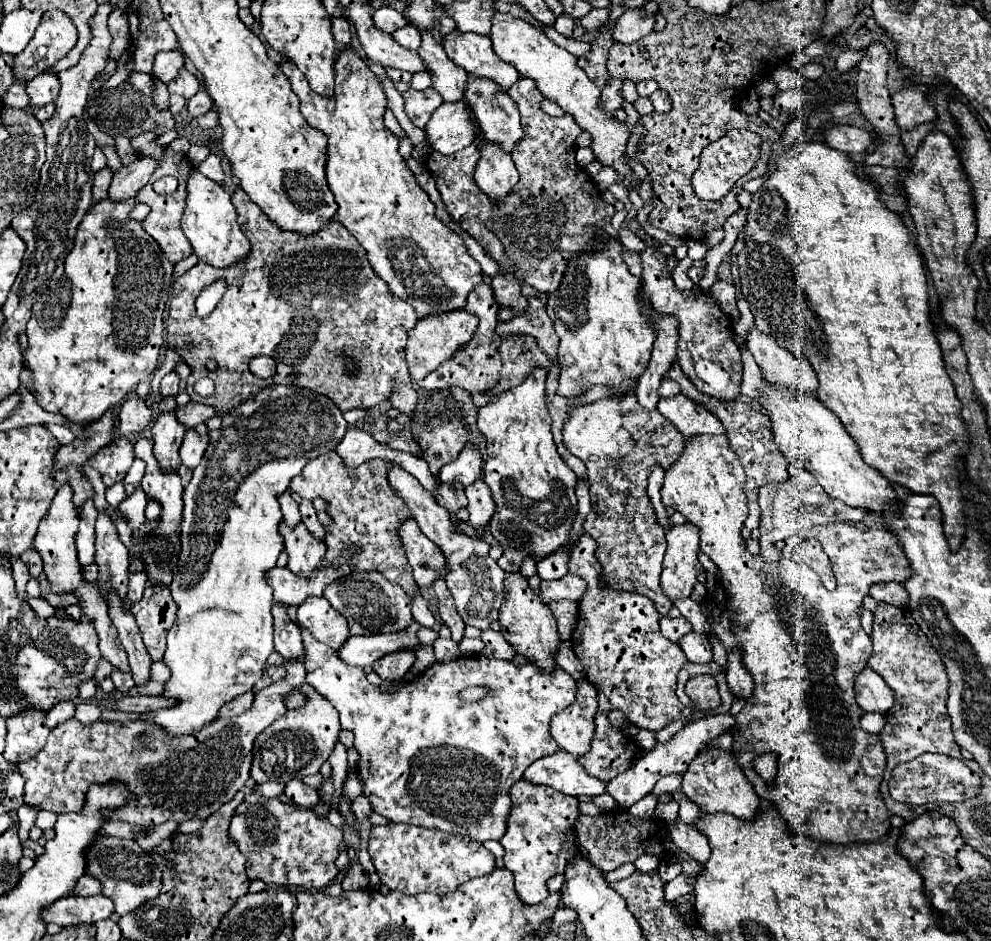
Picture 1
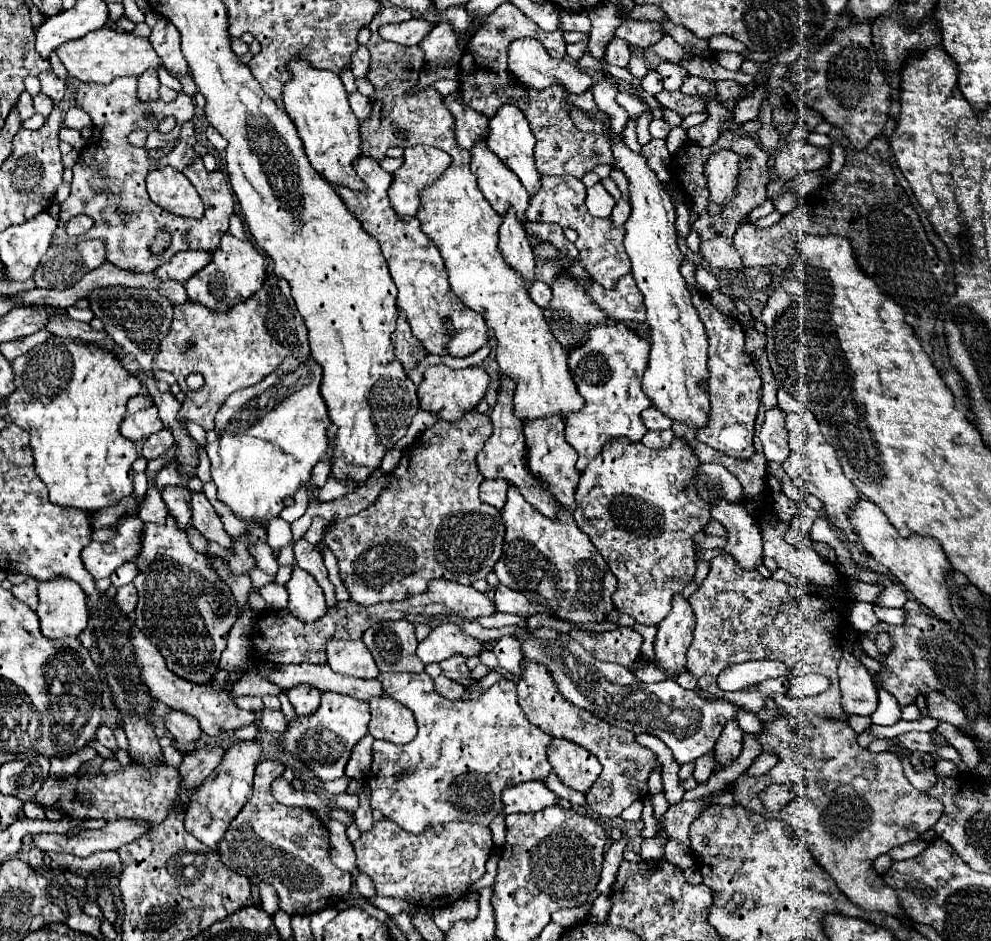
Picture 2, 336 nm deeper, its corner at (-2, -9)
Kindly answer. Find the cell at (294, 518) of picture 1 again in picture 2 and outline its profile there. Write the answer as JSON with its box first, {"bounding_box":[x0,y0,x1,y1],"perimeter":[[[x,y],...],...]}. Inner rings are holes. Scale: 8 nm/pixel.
{"bounding_box":[293,537,337,607],"perimeter":[[[305,537],[297,539],[293,543],[293,551],[295,551],[295,559],[297,559],[297,565],[301,569],[305,569],[307,573],[311,573],[315,577],[315,581],[321,585],[323,593],[325,593],[325,599],[327,599],[327,607],[335,607],[337,605],[337,599],[335,599],[335,589],[333,585],[329,583],[327,579],[327,569],[323,565],[323,557],[321,553],[317,551],[315,545],[311,545]]]}

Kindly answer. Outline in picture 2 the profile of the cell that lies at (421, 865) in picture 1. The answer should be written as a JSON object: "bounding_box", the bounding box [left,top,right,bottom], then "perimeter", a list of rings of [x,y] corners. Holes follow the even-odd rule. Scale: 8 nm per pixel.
{"bounding_box":[353,819,493,909],"perimeter":[[[381,819],[373,823],[373,829],[363,833],[353,843],[353,847],[357,853],[357,867],[359,871],[367,873],[373,879],[377,887],[377,895],[395,897],[395,899],[415,903],[419,907],[435,909],[459,901],[467,893],[467,889],[485,875],[485,863],[493,851],[493,841],[491,841],[489,827],[481,827],[475,823],[445,823],[445,825],[429,827],[421,835],[411,835],[405,833],[399,825],[391,823],[389,819]]]}

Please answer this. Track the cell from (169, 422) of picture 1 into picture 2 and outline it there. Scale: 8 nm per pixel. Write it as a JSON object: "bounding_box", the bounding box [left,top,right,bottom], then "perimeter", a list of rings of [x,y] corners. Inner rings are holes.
{"bounding_box":[161,485,191,529],"perimeter":[[[167,485],[161,491],[163,503],[169,509],[169,513],[177,519],[177,525],[181,529],[185,529],[191,523],[191,491],[185,487],[177,487],[177,485]]]}

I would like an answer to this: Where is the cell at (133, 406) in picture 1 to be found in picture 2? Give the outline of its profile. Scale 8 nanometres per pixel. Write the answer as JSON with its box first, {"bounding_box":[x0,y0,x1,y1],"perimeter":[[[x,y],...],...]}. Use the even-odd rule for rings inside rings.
{"bounding_box":[121,407,163,441],"perimeter":[[[147,407],[135,415],[129,415],[123,419],[121,423],[121,435],[127,437],[129,441],[143,441],[147,439],[151,433],[157,433],[159,429],[163,429],[163,423],[157,415],[157,407]]]}

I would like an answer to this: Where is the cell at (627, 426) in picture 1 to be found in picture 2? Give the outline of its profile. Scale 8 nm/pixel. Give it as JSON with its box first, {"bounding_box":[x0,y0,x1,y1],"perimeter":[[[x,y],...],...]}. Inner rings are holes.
{"bounding_box":[573,437,711,625],"perimeter":[[[675,437],[673,443],[661,451],[651,451],[643,443],[629,443],[629,439],[613,439],[605,443],[599,455],[591,459],[581,473],[573,517],[617,577],[617,591],[613,593],[615,609],[631,615],[641,625],[659,625],[671,611],[671,597],[693,581],[697,567],[691,537],[711,519],[709,507],[701,503],[697,487],[693,487],[693,475],[697,475],[699,465],[701,461],[689,451],[685,439]]]}

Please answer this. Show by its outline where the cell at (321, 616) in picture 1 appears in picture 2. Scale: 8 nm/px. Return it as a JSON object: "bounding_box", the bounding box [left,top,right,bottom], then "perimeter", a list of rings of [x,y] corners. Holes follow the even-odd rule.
{"bounding_box":[327,639,379,679],"perimeter":[[[329,639],[327,643],[327,665],[341,675],[375,679],[379,669],[373,661],[373,655],[363,641],[349,639]]]}

